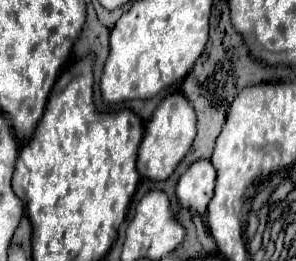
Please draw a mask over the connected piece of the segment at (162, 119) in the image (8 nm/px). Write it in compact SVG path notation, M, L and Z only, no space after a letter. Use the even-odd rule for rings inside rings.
M169 94L155 108L151 120L145 126L145 134L143 134L139 156L137 156L137 170L141 172L141 176L155 182L167 180L175 172L177 164L191 150L195 134L197 134L197 120L193 116L193 106L185 100L183 94Z

